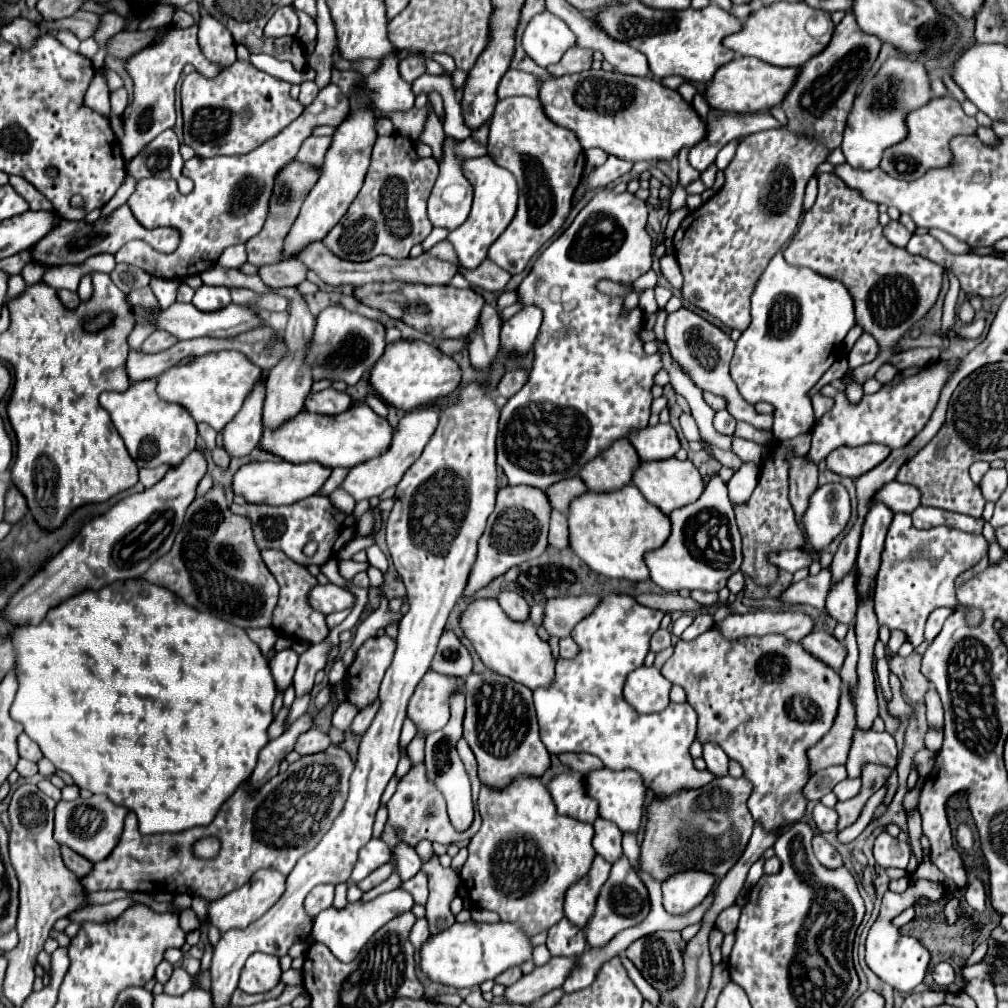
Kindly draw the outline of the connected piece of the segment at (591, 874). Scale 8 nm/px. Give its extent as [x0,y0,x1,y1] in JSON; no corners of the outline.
[565,854,611,928]

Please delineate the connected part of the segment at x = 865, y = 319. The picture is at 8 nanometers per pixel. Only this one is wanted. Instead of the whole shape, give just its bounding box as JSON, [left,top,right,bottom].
[783,174,943,384]

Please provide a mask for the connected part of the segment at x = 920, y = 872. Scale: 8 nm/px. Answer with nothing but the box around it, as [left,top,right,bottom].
[912,850,946,883]

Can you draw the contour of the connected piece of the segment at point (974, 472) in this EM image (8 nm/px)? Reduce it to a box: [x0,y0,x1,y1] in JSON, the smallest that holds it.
[969,460,989,484]

